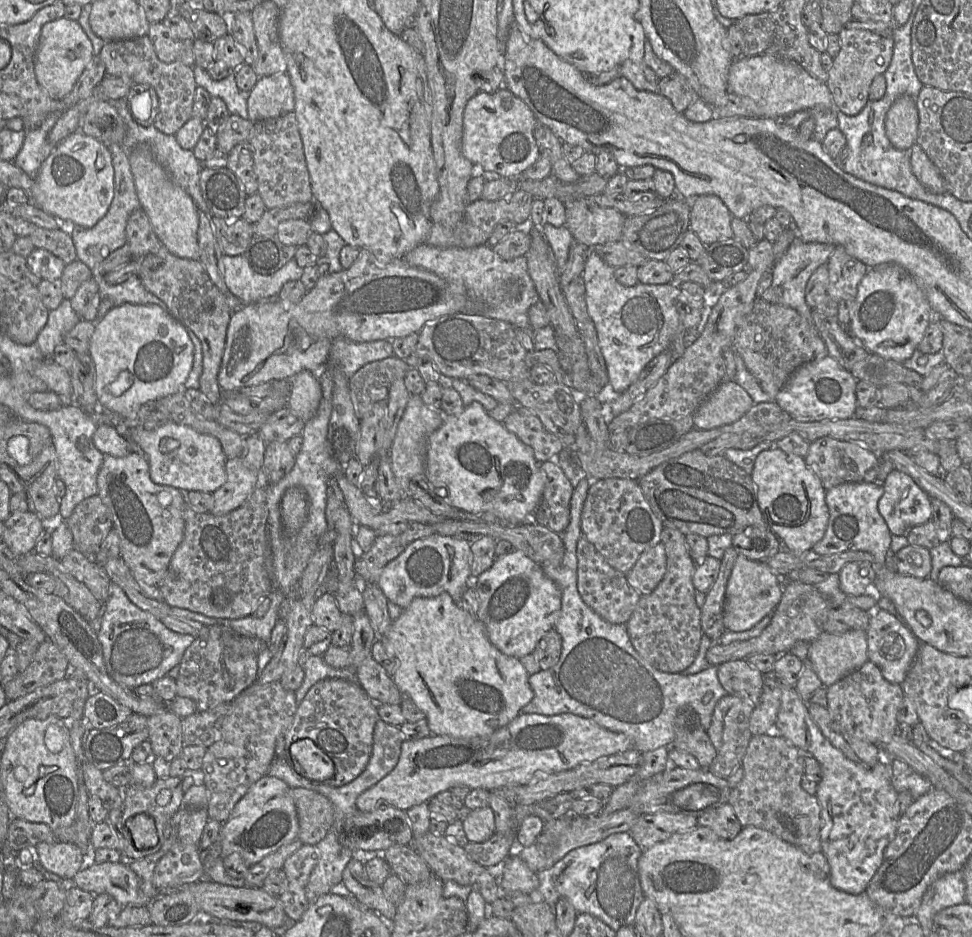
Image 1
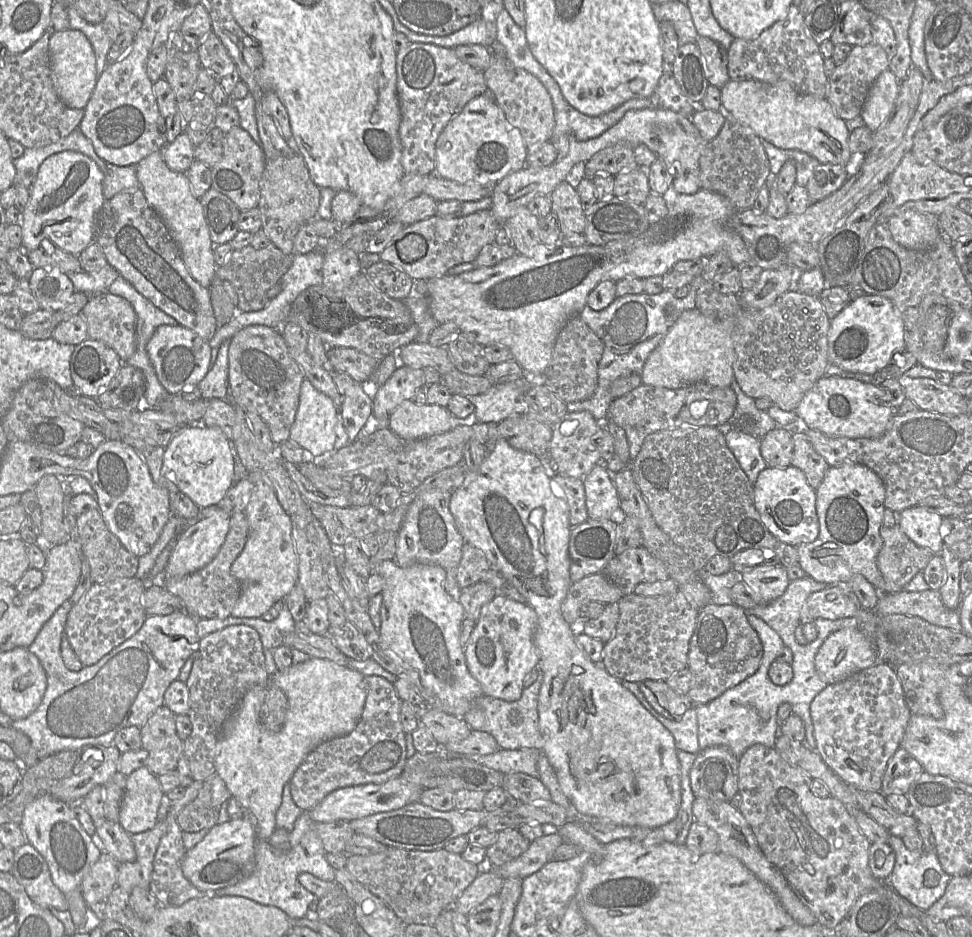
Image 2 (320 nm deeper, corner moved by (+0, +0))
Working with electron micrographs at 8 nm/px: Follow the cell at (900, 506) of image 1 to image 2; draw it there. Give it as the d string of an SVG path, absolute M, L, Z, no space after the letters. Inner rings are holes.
M916 505L898 514L898 525L918 546L939 555L944 546L944 520L941 515Z

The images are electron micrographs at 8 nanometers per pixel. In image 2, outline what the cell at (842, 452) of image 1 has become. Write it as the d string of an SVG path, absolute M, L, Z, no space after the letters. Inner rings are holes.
M805 433L793 436L793 456L791 465L802 470L809 485L815 490L820 486L830 466L811 445Z

